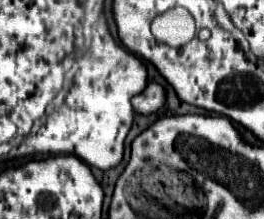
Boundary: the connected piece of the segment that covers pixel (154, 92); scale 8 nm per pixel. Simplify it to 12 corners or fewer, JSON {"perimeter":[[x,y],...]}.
{"perimeter":[[149,83],[135,97],[137,113],[149,115],[165,105],[165,87]]}

